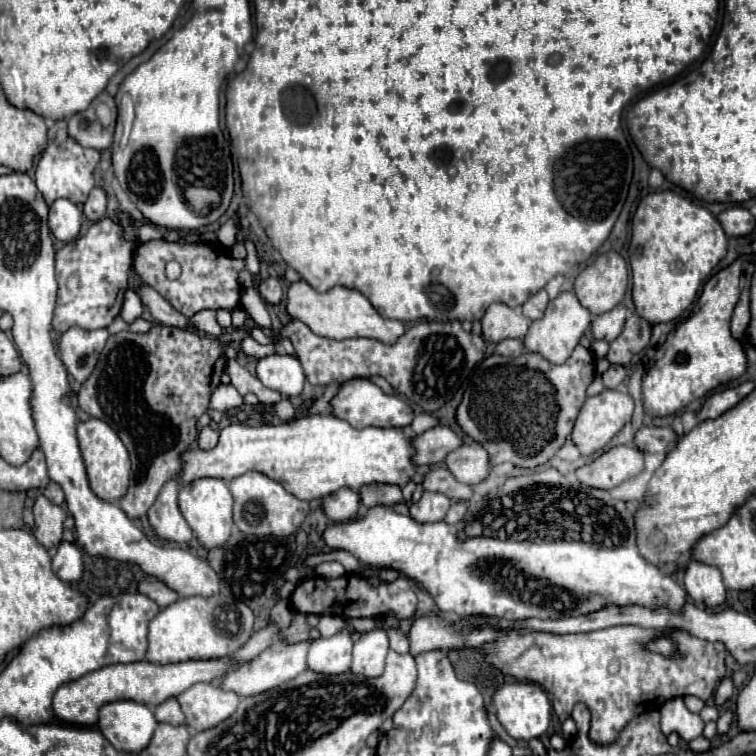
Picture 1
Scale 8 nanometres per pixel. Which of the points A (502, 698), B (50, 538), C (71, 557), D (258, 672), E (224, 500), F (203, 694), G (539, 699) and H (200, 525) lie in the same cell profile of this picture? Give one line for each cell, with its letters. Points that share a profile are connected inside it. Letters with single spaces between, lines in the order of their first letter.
A G
B
C
D
E H
F

